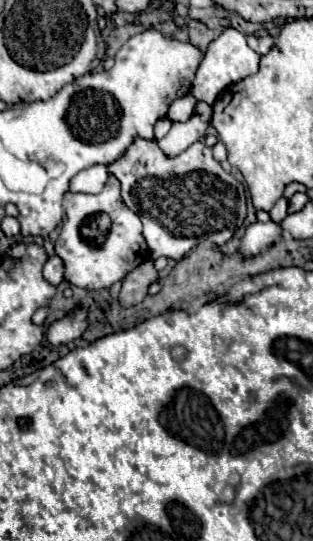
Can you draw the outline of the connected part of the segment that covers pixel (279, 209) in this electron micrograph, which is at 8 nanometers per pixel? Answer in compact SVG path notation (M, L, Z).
M282 197L282 199L278 199L276 203L274 203L274 207L270 209L270 219L274 221L274 223L282 223L282 219L286 217L286 209L288 209L288 201Z

